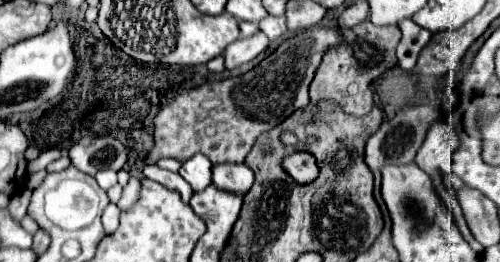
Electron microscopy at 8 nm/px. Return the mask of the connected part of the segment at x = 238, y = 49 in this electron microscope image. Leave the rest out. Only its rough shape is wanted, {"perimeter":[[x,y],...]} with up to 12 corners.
{"perimeter":[[262,31],[240,37],[224,51],[226,69],[252,61],[266,47]]}

